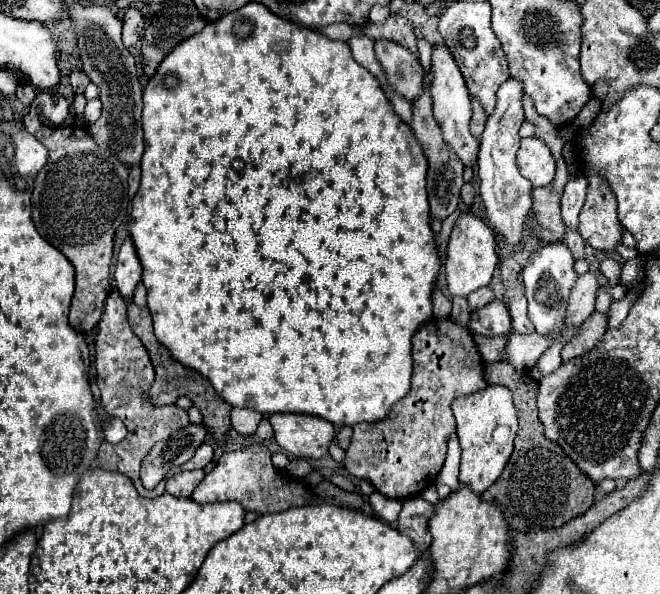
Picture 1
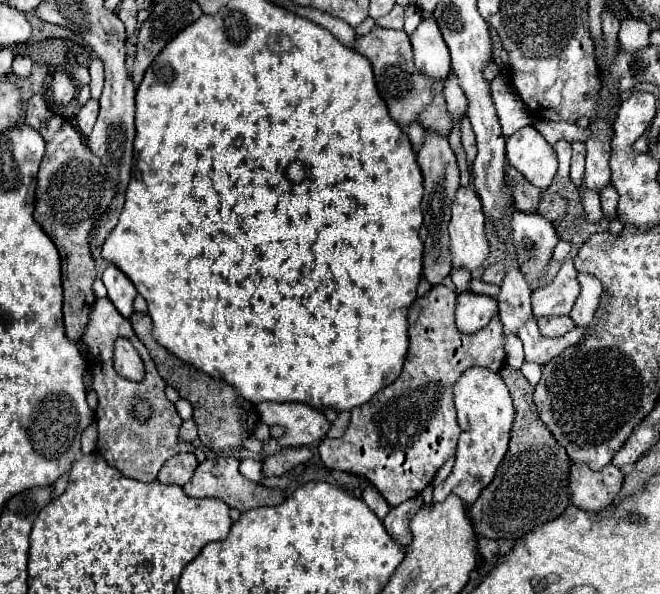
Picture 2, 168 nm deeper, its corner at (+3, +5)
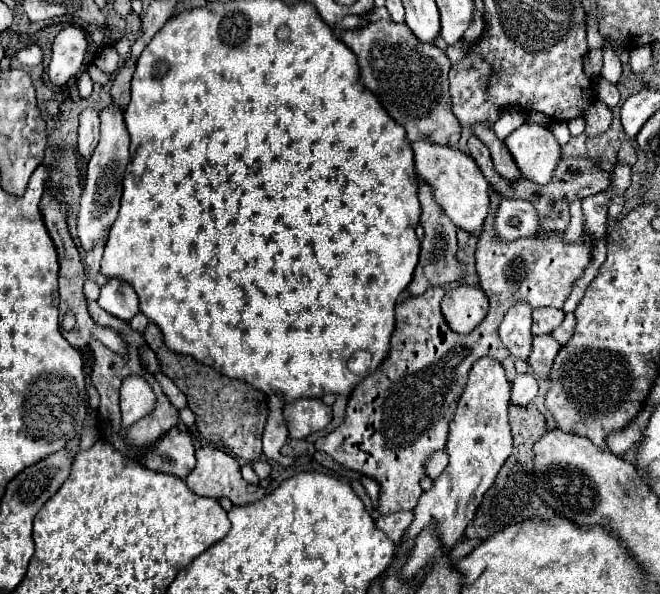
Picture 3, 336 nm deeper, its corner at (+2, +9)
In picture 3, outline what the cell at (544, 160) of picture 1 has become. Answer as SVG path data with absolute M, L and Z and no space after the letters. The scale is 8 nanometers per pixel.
M524 123L512 131L504 143L526 179L538 185L550 183L560 161L560 145L550 129L536 123Z

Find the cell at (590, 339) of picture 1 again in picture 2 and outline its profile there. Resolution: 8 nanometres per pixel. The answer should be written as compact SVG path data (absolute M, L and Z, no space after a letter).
M539 317L537 325L541 335L545 337L561 337L567 331L575 329L575 323L571 317Z

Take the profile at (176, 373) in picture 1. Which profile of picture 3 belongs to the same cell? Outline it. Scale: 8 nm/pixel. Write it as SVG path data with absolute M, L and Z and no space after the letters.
M148 323L144 339L150 345L150 349L158 355L164 375L168 375L176 383L176 387L186 395L188 407L196 415L196 427L202 433L202 437L206 437L210 443L220 443L222 447L230 449L230 453L236 455L238 459L244 461L258 459L262 455L262 431L268 417L266 395L262 391L256 391L246 381L230 379L214 371L212 367L194 361L188 355L170 351L162 341L162 331L154 323Z

